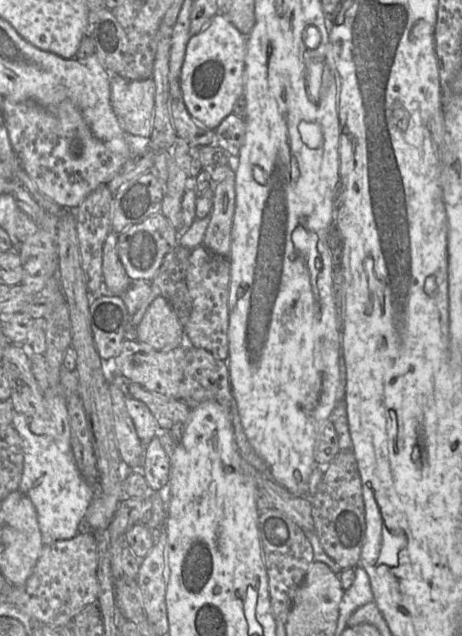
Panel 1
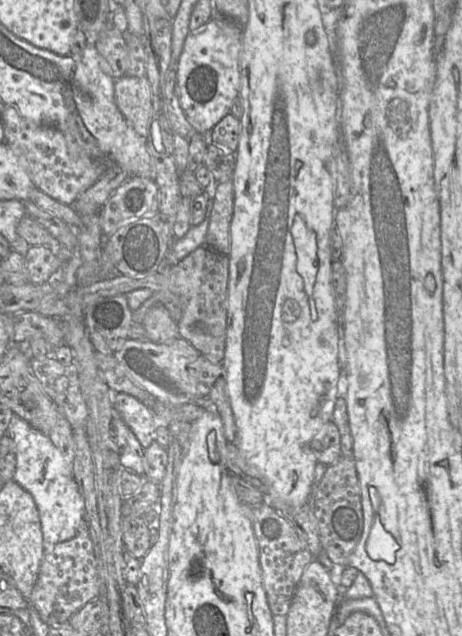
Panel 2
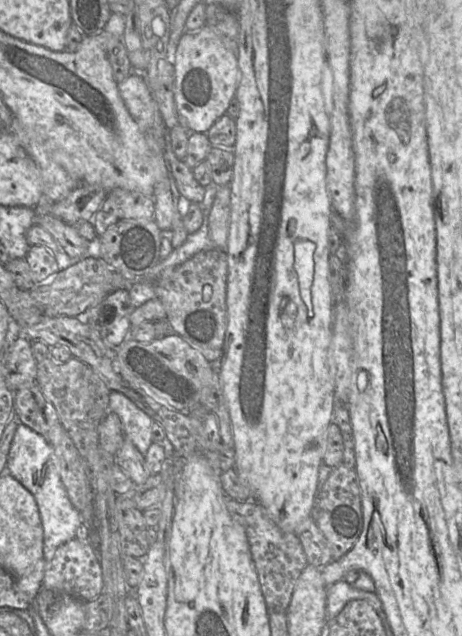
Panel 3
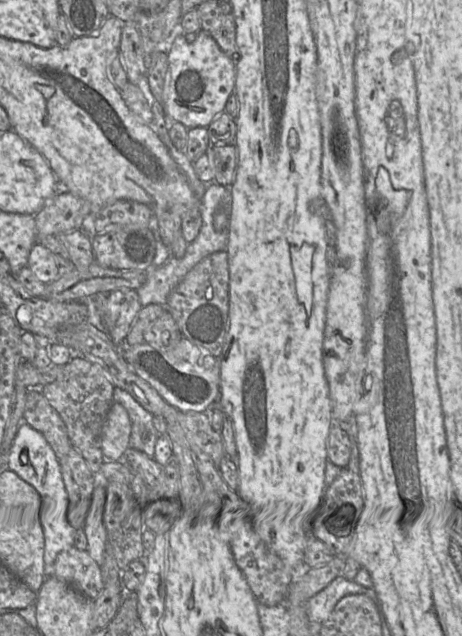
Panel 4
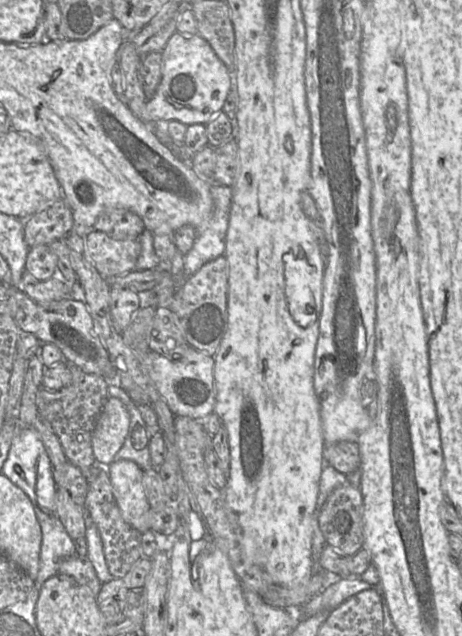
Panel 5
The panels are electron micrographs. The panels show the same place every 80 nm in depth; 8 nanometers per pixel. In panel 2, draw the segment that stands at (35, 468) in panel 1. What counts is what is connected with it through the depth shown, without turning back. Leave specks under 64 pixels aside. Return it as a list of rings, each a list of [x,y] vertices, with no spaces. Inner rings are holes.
[[[13,413],[7,435],[14,442],[16,471],[14,480],[33,497],[37,506],[43,536],[44,553],[50,553],[55,545],[78,535],[78,527],[85,519],[85,499],[77,484],[73,470],[50,437],[33,428]]]

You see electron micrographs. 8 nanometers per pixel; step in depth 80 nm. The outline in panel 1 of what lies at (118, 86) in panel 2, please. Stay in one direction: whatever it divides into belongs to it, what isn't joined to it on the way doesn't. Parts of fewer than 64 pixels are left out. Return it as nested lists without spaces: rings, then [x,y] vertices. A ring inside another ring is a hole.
[[[110,75],[111,105],[123,128],[130,135],[150,137],[156,87],[152,78],[128,80]]]

